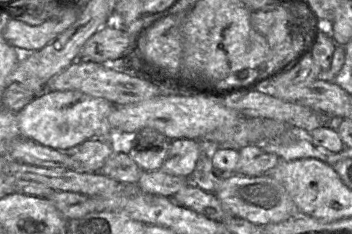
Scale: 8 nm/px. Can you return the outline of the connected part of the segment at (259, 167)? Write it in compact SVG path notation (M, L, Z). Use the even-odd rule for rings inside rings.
M248 145L239 150L235 174L257 177L265 174L281 162L277 154L264 151L257 145Z

